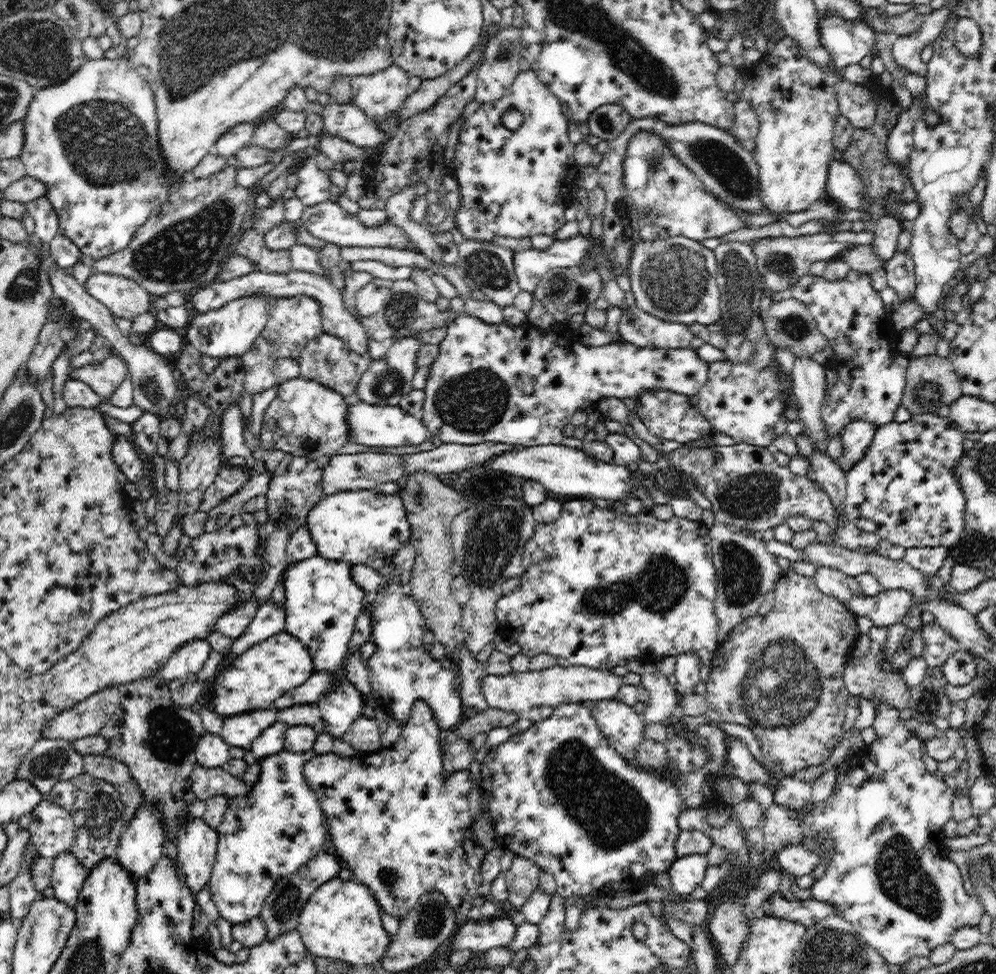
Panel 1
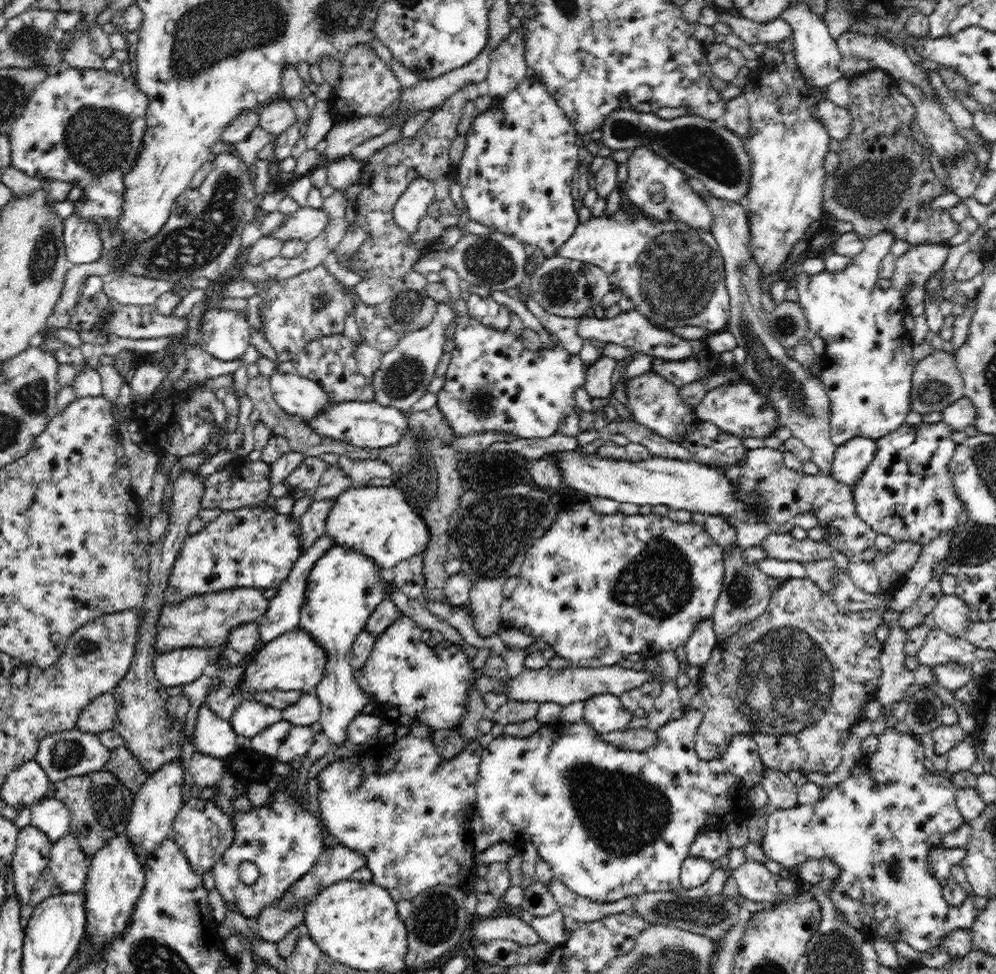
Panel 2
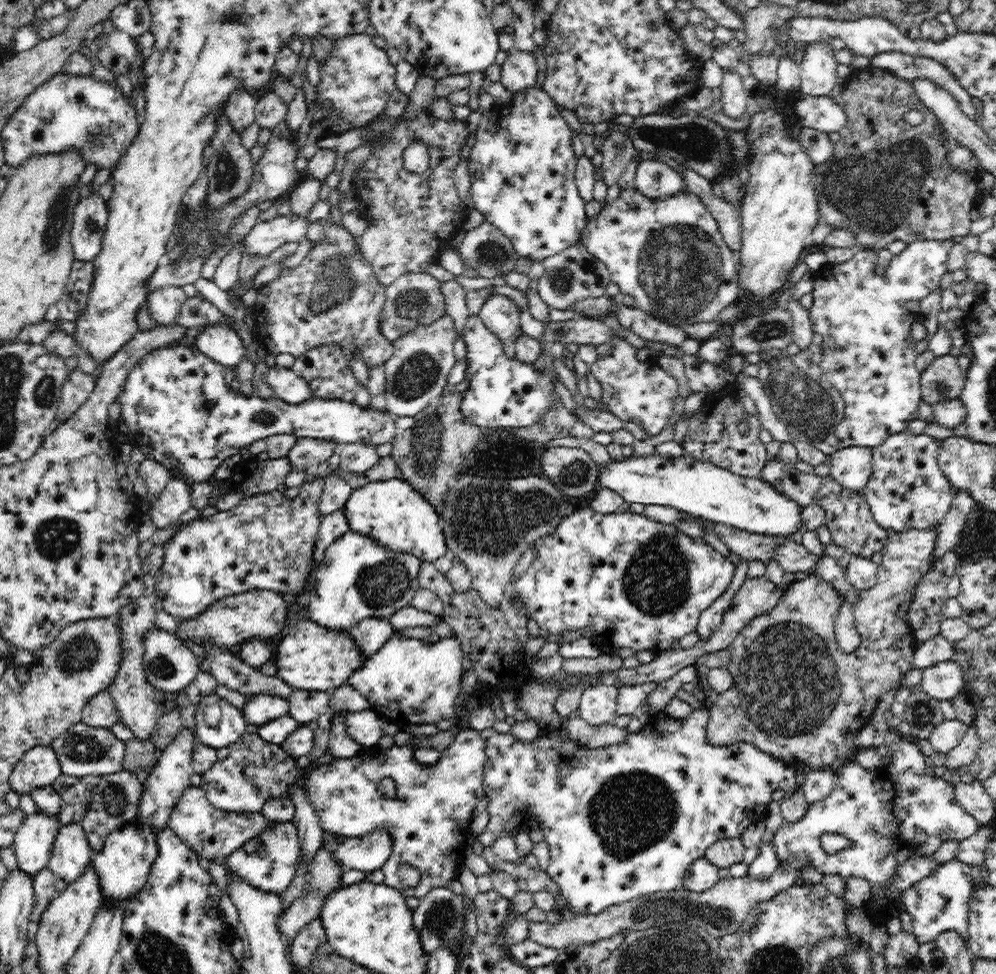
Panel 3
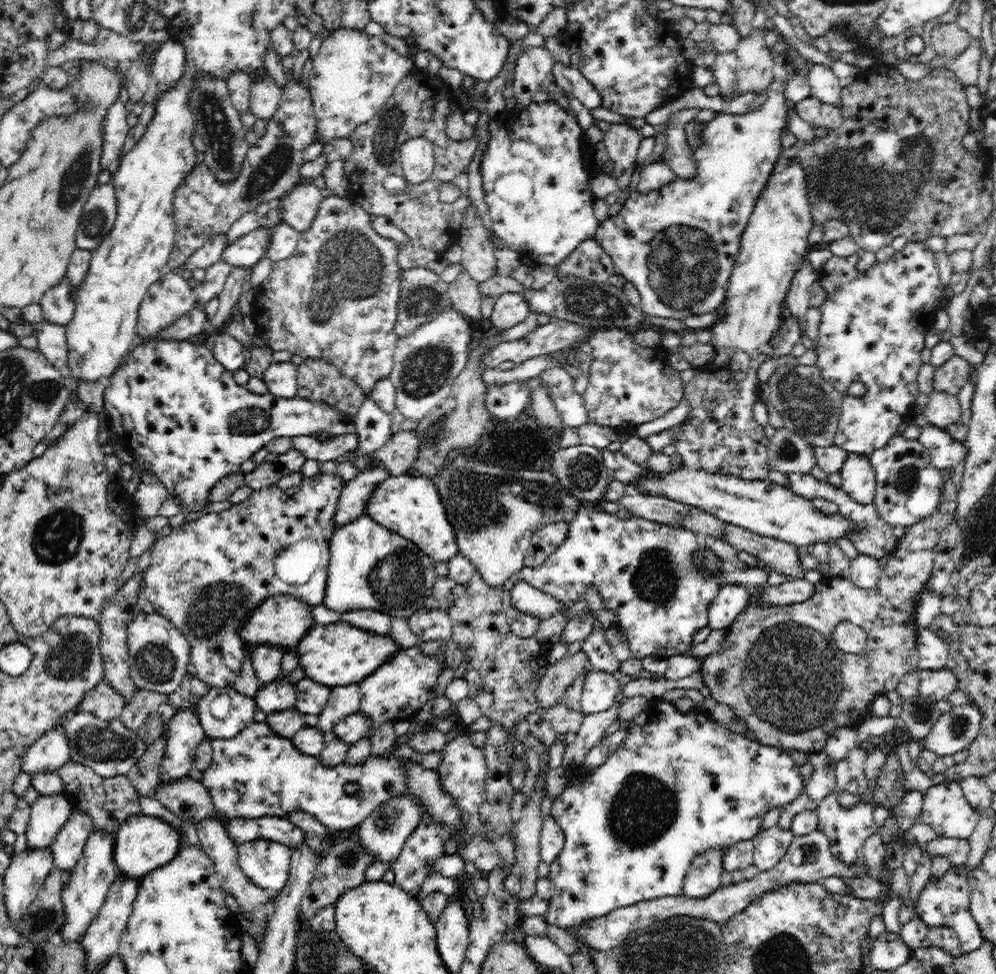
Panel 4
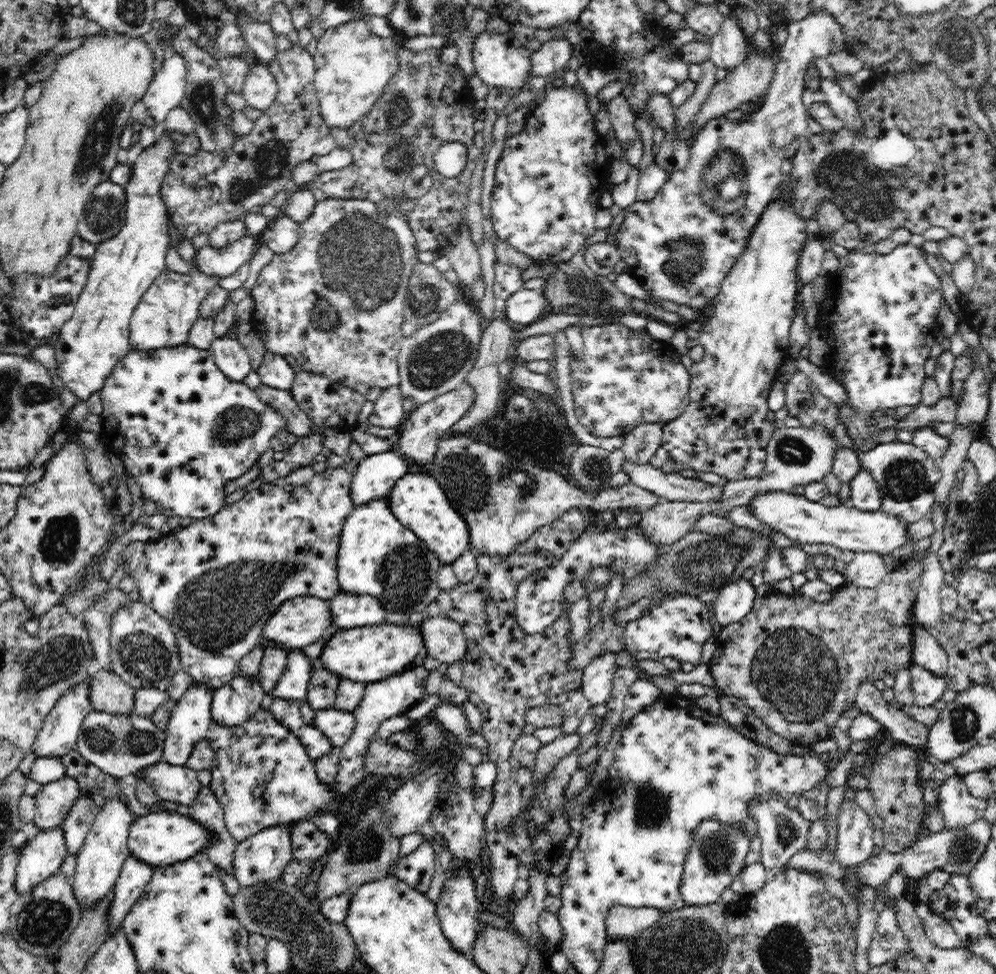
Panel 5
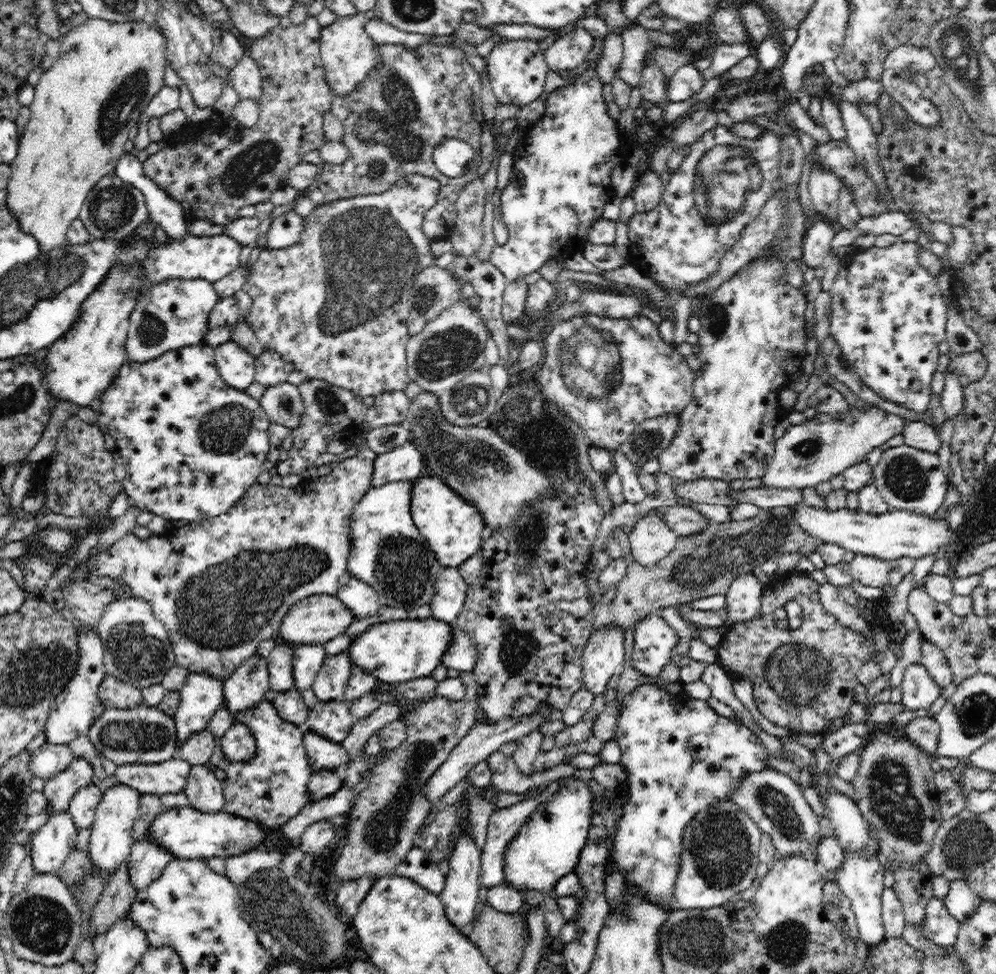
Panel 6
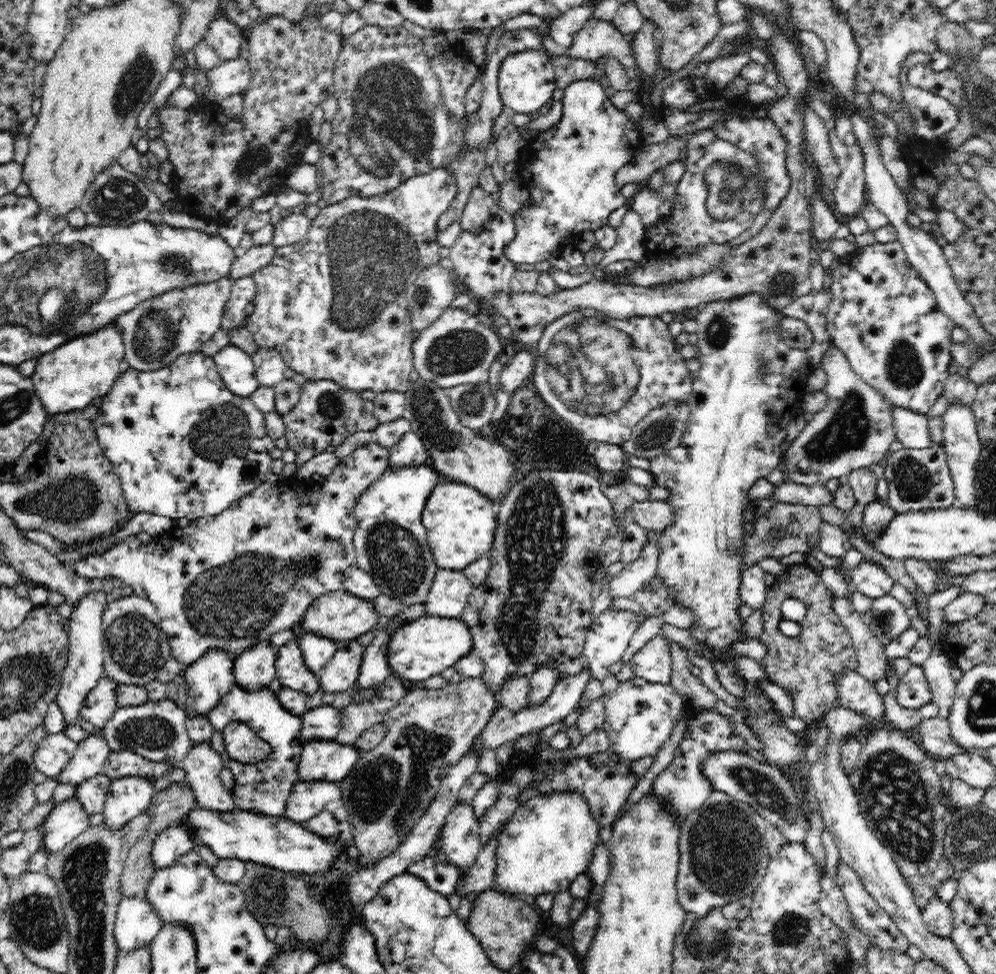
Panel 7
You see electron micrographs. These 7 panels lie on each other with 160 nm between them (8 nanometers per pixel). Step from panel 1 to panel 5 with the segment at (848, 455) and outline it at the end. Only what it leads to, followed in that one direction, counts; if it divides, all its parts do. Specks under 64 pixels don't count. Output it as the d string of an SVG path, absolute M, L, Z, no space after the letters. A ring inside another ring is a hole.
M860 466L856 476L852 477L850 484L850 505L861 511L874 512L878 511L881 506L881 496L879 485L874 480L868 469Z

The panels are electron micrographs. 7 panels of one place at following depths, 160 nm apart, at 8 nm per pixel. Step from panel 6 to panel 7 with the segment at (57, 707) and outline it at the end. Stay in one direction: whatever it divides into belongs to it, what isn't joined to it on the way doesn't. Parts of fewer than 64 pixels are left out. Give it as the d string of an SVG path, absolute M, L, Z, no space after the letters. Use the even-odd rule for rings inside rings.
M102 590L96 592L96 594L90 594L84 600L80 600L80 604L74 607L72 616L69 619L68 666L64 670L61 688L54 701L58 705L58 709L62 711L62 719L64 719L64 730L62 730L62 733L68 727L79 725L80 711L84 701L105 675L103 671L104 630L102 628L102 616L109 601L108 595Z

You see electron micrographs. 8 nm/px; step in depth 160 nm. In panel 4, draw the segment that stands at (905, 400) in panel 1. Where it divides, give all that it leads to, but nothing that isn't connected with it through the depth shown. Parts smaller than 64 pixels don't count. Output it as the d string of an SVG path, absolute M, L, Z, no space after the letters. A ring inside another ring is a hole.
M954 355L944 364L936 366L934 370L933 391L956 395L960 392L960 388L968 382L971 364L964 358Z

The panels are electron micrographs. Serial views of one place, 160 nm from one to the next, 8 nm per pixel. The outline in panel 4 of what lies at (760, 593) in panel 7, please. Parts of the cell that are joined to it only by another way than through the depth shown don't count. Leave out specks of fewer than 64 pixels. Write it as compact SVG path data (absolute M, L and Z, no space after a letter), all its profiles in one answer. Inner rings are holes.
M742 585L723 586L710 604L708 624L712 631L727 630L749 604L750 590Z

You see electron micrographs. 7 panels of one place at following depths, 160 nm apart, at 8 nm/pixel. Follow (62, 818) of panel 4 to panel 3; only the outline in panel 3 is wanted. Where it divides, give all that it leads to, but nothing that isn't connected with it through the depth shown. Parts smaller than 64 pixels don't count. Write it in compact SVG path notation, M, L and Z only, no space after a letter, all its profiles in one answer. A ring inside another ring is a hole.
M38 812L25 816L24 823L16 831L12 846L20 871L33 878L48 866L60 827L59 818L53 816Z

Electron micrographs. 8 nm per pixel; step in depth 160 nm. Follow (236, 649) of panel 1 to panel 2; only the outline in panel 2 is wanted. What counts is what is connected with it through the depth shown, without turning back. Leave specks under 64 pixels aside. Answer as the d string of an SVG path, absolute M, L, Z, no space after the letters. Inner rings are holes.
M323 535L319 539L318 544L314 544L310 550L306 550L304 554L299 556L289 576L282 582L282 586L280 586L276 595L269 600L267 610L260 624L258 624L258 635L260 635L260 642L262 644L270 642L270 640L274 640L274 638L284 634L284 632L298 627L300 608L305 602L304 590L306 590L308 574L310 574L310 570L312 570L314 564L326 553L326 550L335 546L327 536Z

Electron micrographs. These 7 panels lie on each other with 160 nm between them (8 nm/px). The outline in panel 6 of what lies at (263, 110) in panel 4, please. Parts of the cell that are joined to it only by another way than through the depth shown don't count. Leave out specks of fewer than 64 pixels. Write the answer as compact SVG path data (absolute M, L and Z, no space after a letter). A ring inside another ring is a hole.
M250 56L242 57L240 64L230 70L230 81L240 99L257 101L264 94L260 66Z

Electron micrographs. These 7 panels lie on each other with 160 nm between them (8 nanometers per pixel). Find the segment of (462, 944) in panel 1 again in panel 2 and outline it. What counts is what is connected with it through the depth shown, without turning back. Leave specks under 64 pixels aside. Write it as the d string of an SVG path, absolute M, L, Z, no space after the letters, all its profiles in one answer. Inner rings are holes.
M516 915L479 919L472 928L472 938L480 943L498 939L511 940L520 946L536 944L539 941L536 931Z

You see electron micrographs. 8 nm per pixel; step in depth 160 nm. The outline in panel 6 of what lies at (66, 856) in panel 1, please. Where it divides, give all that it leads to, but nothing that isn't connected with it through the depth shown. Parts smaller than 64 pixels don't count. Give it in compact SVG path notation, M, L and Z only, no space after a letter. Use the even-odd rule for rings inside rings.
M88 785L74 794L67 813L72 818L76 831L88 829L93 825L96 808L100 804L103 792L96 785Z

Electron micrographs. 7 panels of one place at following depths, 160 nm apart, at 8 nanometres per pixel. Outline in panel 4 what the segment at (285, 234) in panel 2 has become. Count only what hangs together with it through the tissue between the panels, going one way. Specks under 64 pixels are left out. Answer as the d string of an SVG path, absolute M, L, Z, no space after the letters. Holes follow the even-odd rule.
M273 227L256 228L228 245L222 253L221 260L225 260L232 267L252 269L260 258L266 256L272 234Z

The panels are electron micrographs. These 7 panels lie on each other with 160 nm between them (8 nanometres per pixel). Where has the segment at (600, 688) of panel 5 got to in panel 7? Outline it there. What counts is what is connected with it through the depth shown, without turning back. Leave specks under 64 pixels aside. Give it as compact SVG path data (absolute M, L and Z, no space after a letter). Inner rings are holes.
M607 609L600 616L592 619L583 646L586 670L589 671L592 679L604 681L622 663L622 656L628 650L628 642L641 621L642 619L638 618L634 612Z

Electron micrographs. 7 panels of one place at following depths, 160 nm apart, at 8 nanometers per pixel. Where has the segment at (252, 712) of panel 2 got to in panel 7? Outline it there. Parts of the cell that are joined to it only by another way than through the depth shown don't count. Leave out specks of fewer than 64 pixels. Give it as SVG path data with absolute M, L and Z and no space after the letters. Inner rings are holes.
M314 633L301 634L297 639L305 666L309 672L318 676L336 652L336 642L326 637L314 635Z

